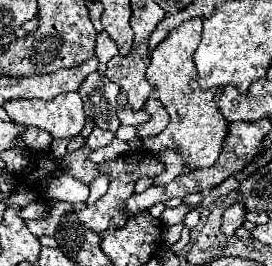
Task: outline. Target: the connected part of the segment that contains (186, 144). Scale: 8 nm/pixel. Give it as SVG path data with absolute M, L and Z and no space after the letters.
M194 17L190 21L184 21L180 27L172 29L170 35L156 45L152 51L152 63L148 67L148 79L158 91L158 99L166 105L166 111L170 115L168 127L144 141L144 147L148 151L158 153L164 147L178 147L184 153L184 163L192 169L210 167L224 145L226 133L228 133L228 121L218 111L218 105L214 103L216 91L214 89L202 89L198 81L192 77L196 75L194 65L194 51L202 37L202 17Z

